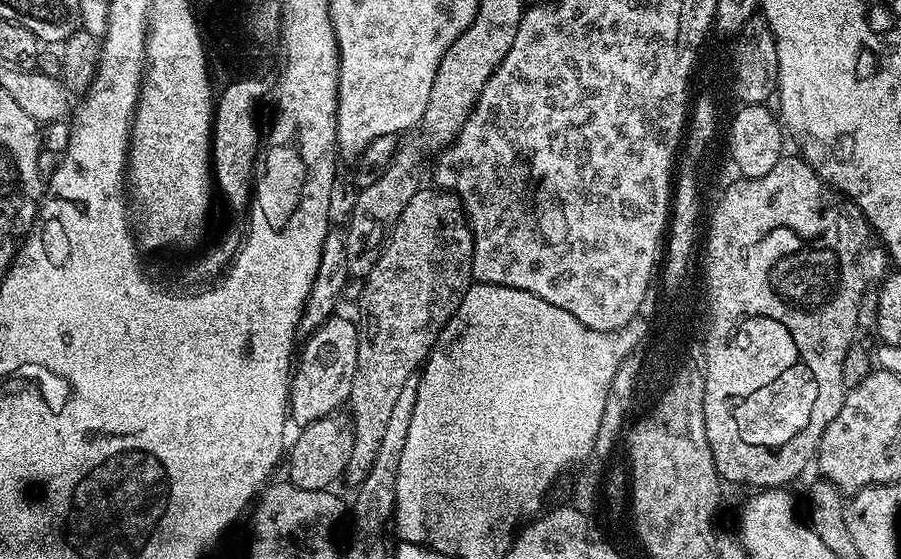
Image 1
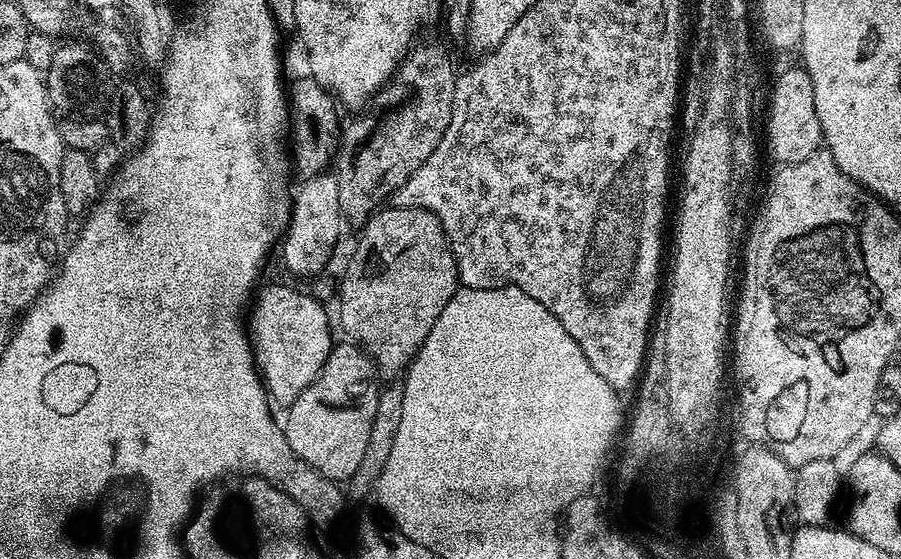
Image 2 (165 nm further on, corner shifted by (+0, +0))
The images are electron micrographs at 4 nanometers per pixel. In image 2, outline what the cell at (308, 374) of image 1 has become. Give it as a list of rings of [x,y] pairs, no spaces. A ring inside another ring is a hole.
[[[268,284],[255,293],[254,303],[250,308],[250,339],[254,349],[256,367],[264,381],[271,403],[277,409],[286,410],[296,401],[298,394],[318,378],[322,366],[332,353],[334,339],[332,328],[328,325],[328,312],[312,296],[291,288],[288,284]]]

